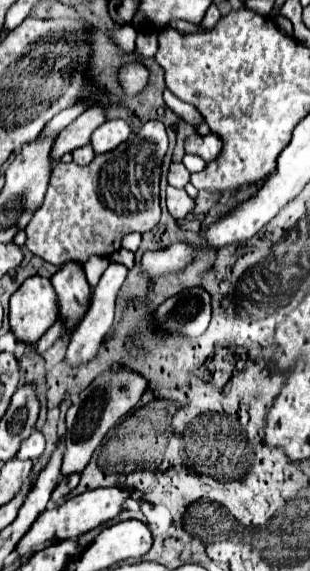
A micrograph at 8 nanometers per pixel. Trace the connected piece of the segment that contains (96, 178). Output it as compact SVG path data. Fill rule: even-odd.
M148 121L134 139L128 139L114 151L104 155L96 155L94 161L86 167L72 163L58 163L52 171L50 187L42 207L32 215L30 223L26 225L26 249L30 253L42 257L52 265L64 265L68 261L84 263L92 255L110 257L120 249L120 241L124 235L138 231L146 233L160 221L160 197L158 197L158 183L160 183L160 163L168 149L166 127L160 121Z

